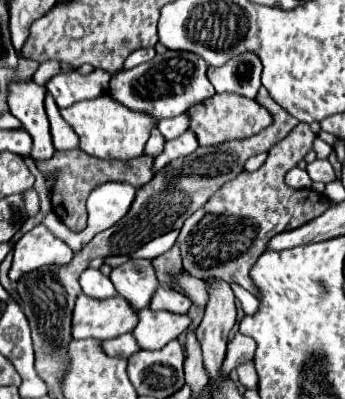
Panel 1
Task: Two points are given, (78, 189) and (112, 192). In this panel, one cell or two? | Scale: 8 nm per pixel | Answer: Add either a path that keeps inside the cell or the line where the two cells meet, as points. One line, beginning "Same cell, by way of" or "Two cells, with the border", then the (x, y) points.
Two cells, with the border (83, 230), (87, 227), (88, 221), (86, 202), (95, 187), (108, 182), (123, 182), (137, 189)

